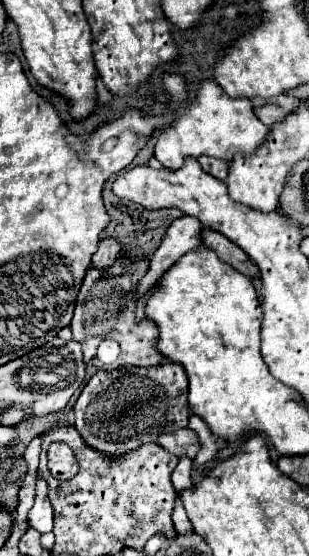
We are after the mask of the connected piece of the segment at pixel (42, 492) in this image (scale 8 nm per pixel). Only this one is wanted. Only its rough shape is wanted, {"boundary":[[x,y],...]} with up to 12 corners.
{"boundary":[[36,473],[34,507],[28,525],[40,533],[52,531],[54,509],[48,483]]}

